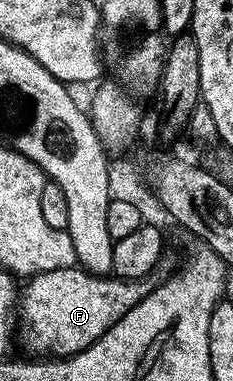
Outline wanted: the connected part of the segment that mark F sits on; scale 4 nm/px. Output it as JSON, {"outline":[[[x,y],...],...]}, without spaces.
{"outline":[[[77,266],[34,274],[24,285],[19,294],[19,342],[21,338],[29,353],[26,355],[48,356],[53,360],[70,358],[95,344],[154,287],[149,278],[122,280],[91,274]]]}

